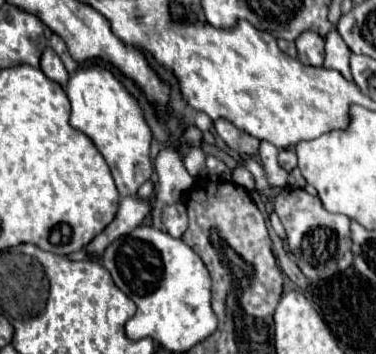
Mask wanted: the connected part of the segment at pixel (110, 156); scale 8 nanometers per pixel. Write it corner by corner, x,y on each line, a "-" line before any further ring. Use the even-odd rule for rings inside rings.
89,65
73,73
65,85
65,91
71,101
71,127
93,139
113,173
121,197
135,195
141,183
153,175
153,163
149,157
151,129
137,99
125,89
111,69
101,65

